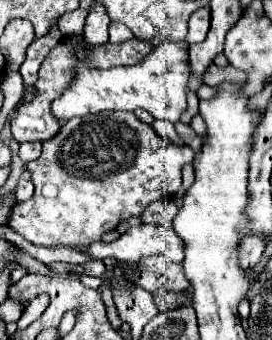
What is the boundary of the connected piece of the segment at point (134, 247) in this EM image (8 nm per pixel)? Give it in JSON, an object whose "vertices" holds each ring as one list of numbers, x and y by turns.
{"vertices":[[151,223,151,225,137,225,133,229,129,229,125,235,121,235,117,241,113,243,105,243,105,241,97,241,93,245,89,245,85,249,85,253,89,253,93,259,105,259,105,257,115,257,119,263,137,263,141,257,149,257,149,255,165,255,167,259,181,263,185,257,185,245,183,241,179,241,175,229,159,229,159,225]]}

